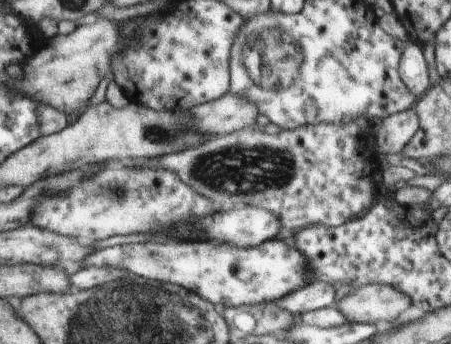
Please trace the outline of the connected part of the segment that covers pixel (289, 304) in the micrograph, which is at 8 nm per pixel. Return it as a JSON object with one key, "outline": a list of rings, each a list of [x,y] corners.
{"outline":[[[321,280],[313,281],[277,301],[277,305],[299,317],[303,312],[335,305],[335,286]]]}

